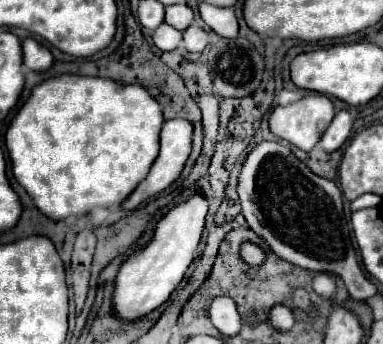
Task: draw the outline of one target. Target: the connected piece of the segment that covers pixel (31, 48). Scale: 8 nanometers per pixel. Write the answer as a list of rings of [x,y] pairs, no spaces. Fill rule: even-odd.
[[[34,38],[24,40],[22,50],[24,50],[24,68],[26,70],[46,72],[54,64],[54,58],[52,58],[50,50],[46,46],[42,46],[40,42],[36,42]]]

